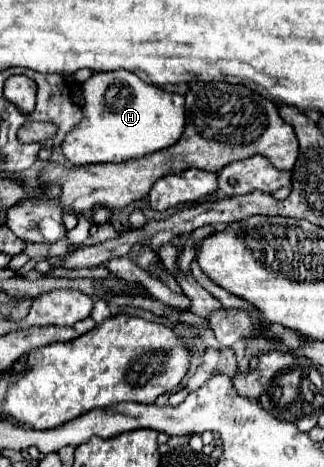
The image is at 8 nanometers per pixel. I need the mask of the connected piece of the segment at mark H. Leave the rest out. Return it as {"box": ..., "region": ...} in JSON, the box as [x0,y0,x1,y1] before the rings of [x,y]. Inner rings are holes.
{"box":[63,71,185,165],"region":[[[111,71],[111,73],[93,73],[83,83],[83,121],[77,129],[73,129],[63,141],[65,157],[75,165],[89,165],[89,163],[123,163],[127,159],[135,159],[159,149],[173,145],[185,127],[185,99],[177,93],[167,93],[161,87],[145,85],[139,77],[129,71]]]}

